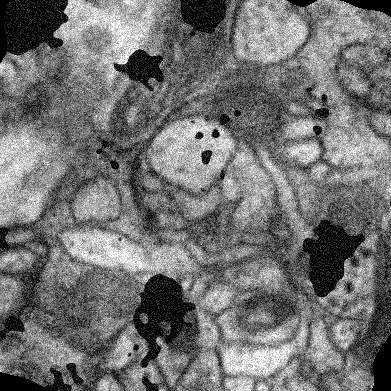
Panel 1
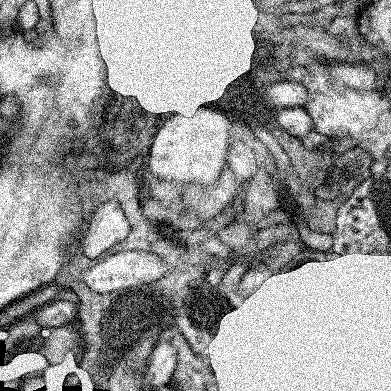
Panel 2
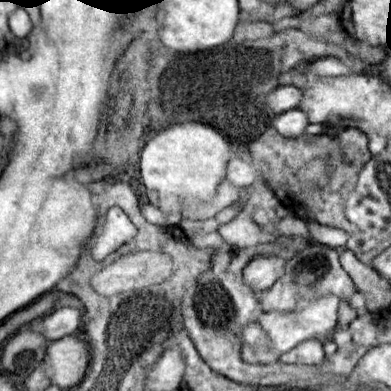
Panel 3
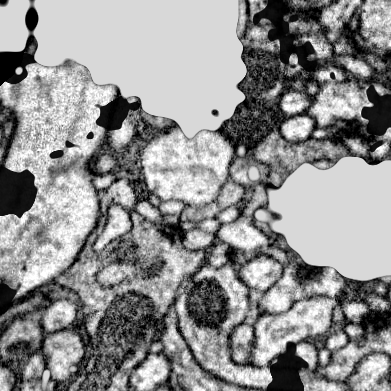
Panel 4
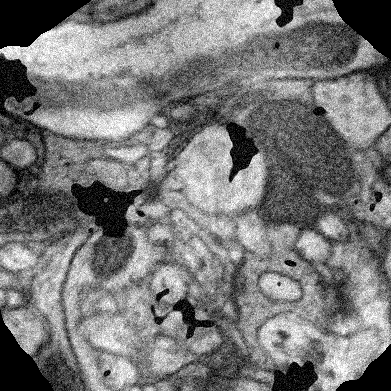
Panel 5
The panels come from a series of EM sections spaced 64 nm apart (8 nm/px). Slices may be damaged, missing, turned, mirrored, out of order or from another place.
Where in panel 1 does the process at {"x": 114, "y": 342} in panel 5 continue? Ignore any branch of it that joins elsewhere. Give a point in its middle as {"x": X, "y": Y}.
{"x": 237, "y": 359}

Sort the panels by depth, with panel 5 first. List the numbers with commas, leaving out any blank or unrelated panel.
5, 4, 3, 2, 1

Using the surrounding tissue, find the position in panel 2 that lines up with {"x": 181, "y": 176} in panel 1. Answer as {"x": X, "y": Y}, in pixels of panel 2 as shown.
{"x": 190, "y": 168}

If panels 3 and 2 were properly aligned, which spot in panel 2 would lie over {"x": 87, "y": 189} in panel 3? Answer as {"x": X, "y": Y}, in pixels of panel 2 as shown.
{"x": 87, "y": 177}

